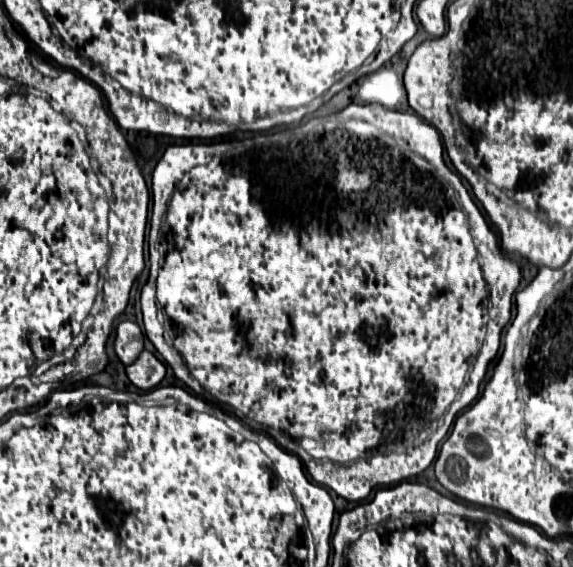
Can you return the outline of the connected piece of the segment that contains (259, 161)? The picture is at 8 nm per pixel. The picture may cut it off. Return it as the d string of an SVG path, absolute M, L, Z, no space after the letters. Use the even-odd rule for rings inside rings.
M349 104L345 110L327 118L321 118L320 115L317 109L300 121L303 124L287 126L285 128L287 132L283 130L267 136L257 134L253 138L231 142L223 140L213 144L203 142L175 144L165 150L161 162L157 164L152 175L153 216L149 234L149 282L141 292L140 303L146 338L151 340L151 344L155 344L157 352L173 368L175 376L181 382L185 382L197 396L207 392L219 404L227 404L239 410L247 420L255 420L257 424L265 426L265 434L269 434L283 450L299 456L299 460L305 464L307 472L317 484L333 490L337 496L349 502L361 502L371 494L373 488L399 484L411 476L417 476L435 460L439 442L445 438L445 434L448 434L451 424L463 412L463 408L467 408L477 398L479 384L487 374L487 366L495 358L495 354L498 354L502 333L511 320L513 294L519 286L521 272L519 264L501 252L501 244L497 242L495 232L489 228L481 210L473 204L461 178L445 166L441 138L431 124L427 124L415 114L389 110L379 104ZM353 174L355 174L355 190L343 188L349 186L345 182L351 180ZM373 212L393 214L385 224L387 228L379 228L375 232L375 228L369 226L369 216ZM163 216L169 226L171 244L161 244L158 251ZM251 324L255 324L257 348L261 350L261 346L265 346L263 350L265 354L261 356L253 356L249 338L239 334L241 326L245 326L247 330Z

